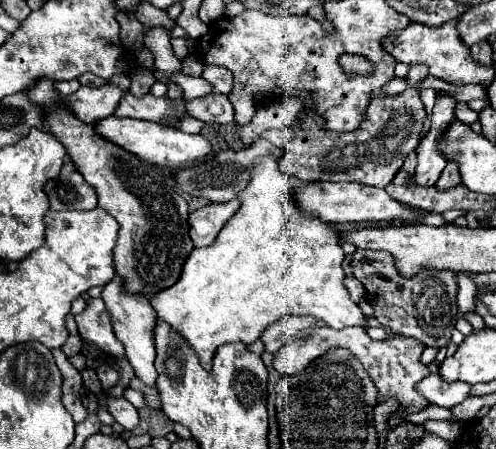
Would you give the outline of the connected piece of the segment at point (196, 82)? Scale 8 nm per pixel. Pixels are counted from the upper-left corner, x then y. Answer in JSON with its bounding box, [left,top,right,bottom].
[172,73,212,101]

